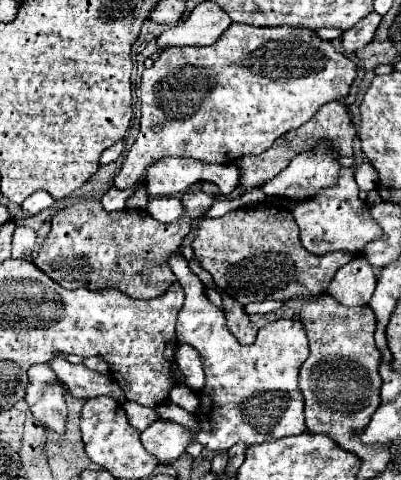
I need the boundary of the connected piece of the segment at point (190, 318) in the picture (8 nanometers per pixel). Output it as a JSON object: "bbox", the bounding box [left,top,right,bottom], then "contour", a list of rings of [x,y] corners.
{"bbox":[141,253,309,463],"contour":[[[173,253],[169,259],[171,271],[185,289],[185,303],[177,319],[177,341],[195,347],[203,357],[205,385],[197,393],[199,409],[195,413],[199,431],[187,429],[167,419],[151,423],[141,431],[143,447],[157,457],[159,463],[171,463],[179,459],[187,445],[195,439],[203,447],[213,451],[227,451],[235,443],[265,443],[287,435],[299,435],[305,427],[303,393],[297,385],[297,375],[303,361],[309,357],[307,335],[301,323],[273,321],[259,329],[255,343],[241,345],[225,325],[223,311],[215,307],[207,295],[199,277],[189,269],[188,261],[181,254]]]}

